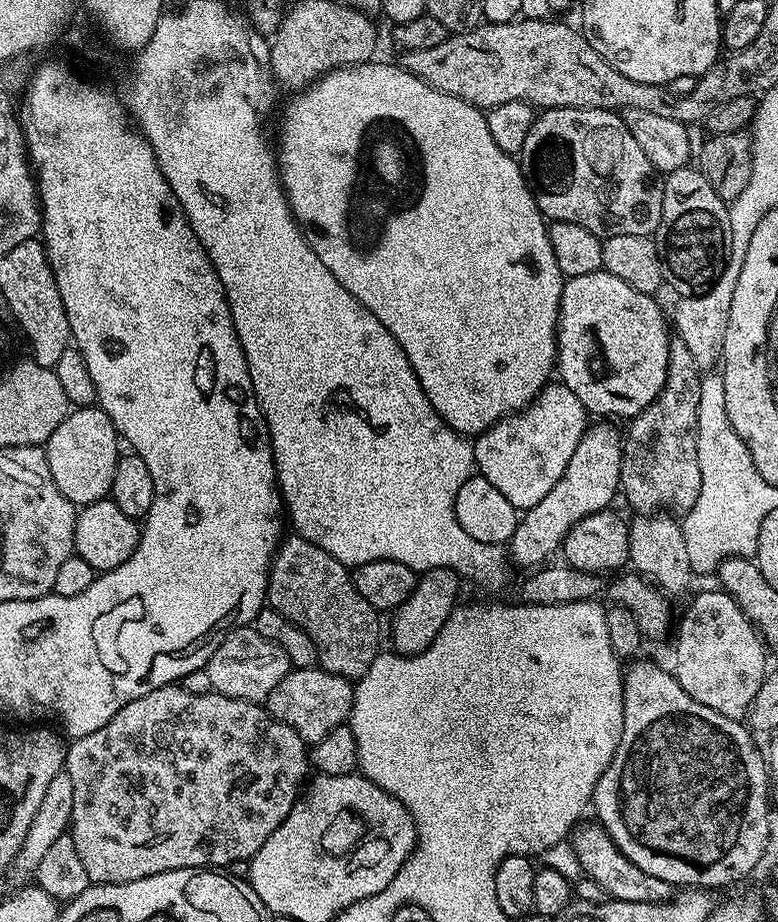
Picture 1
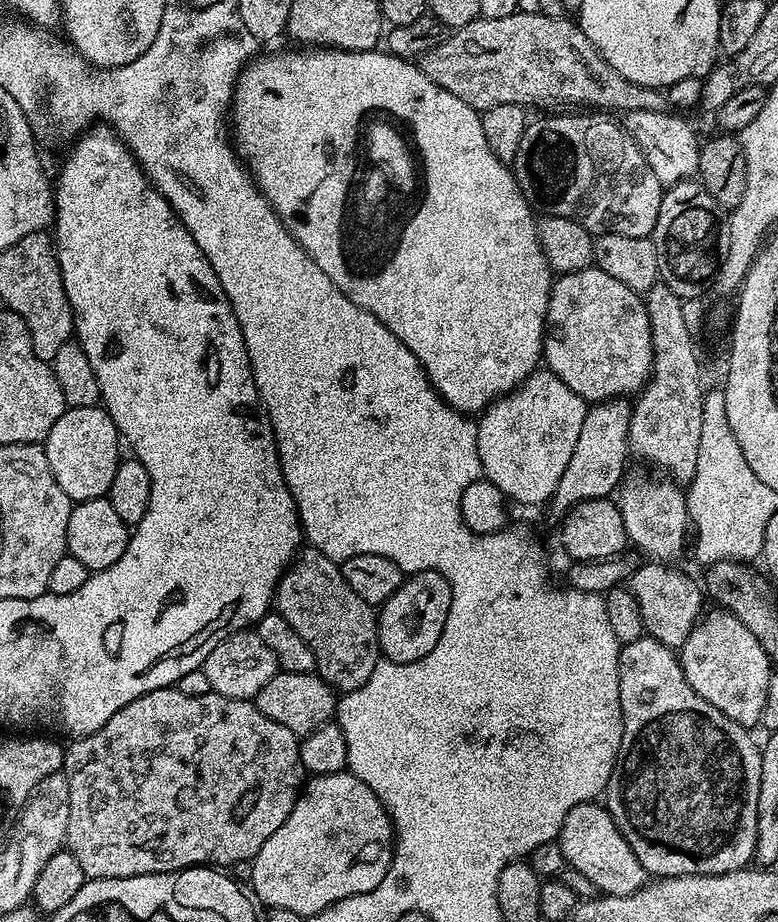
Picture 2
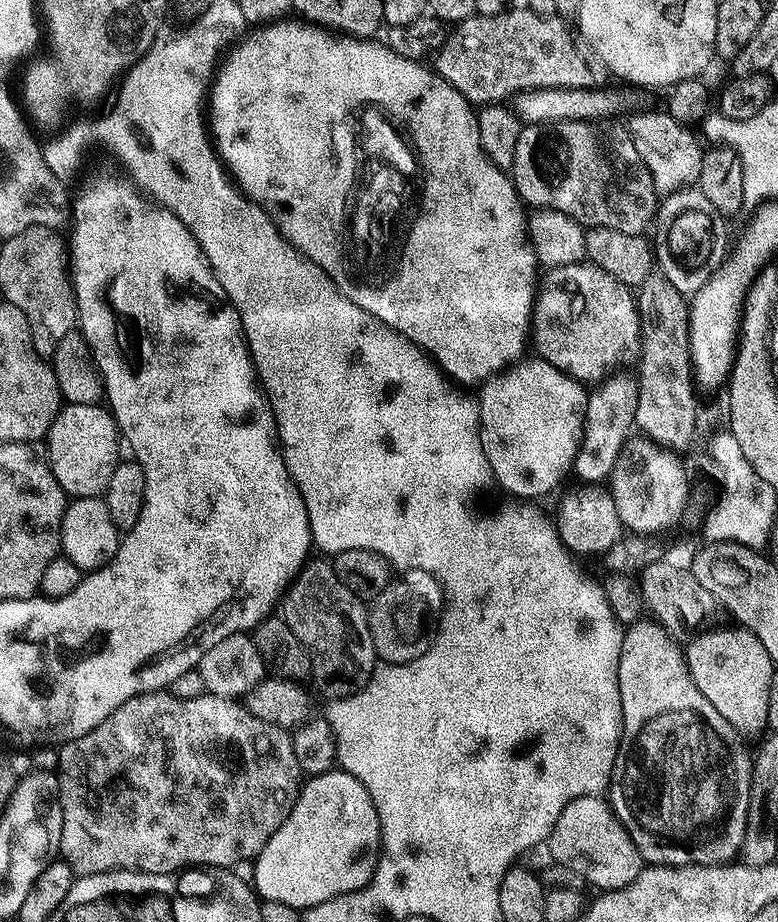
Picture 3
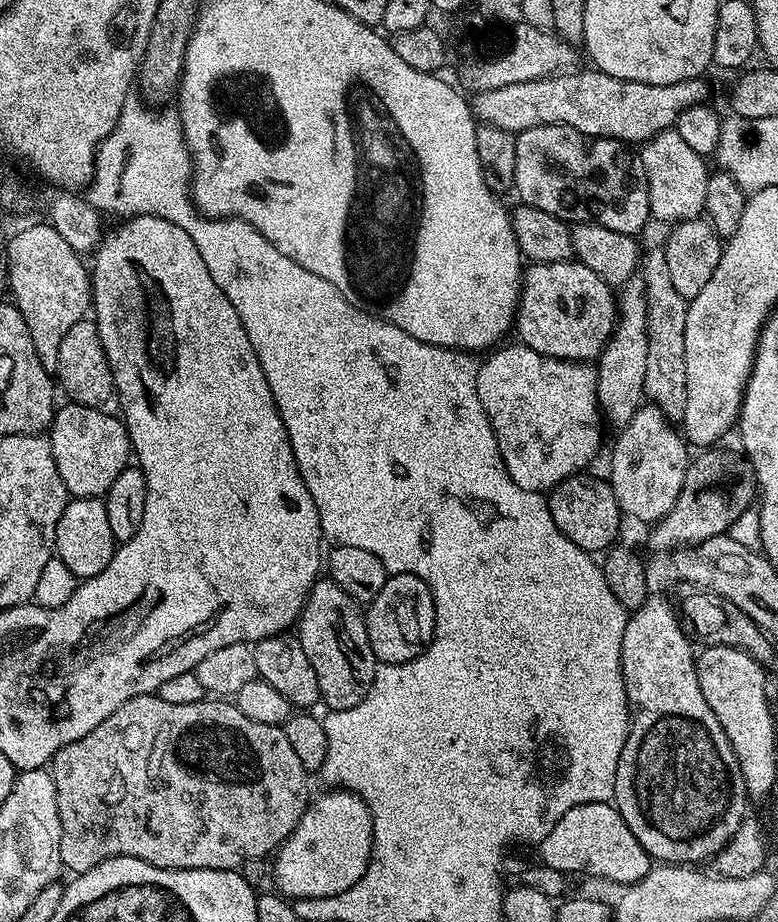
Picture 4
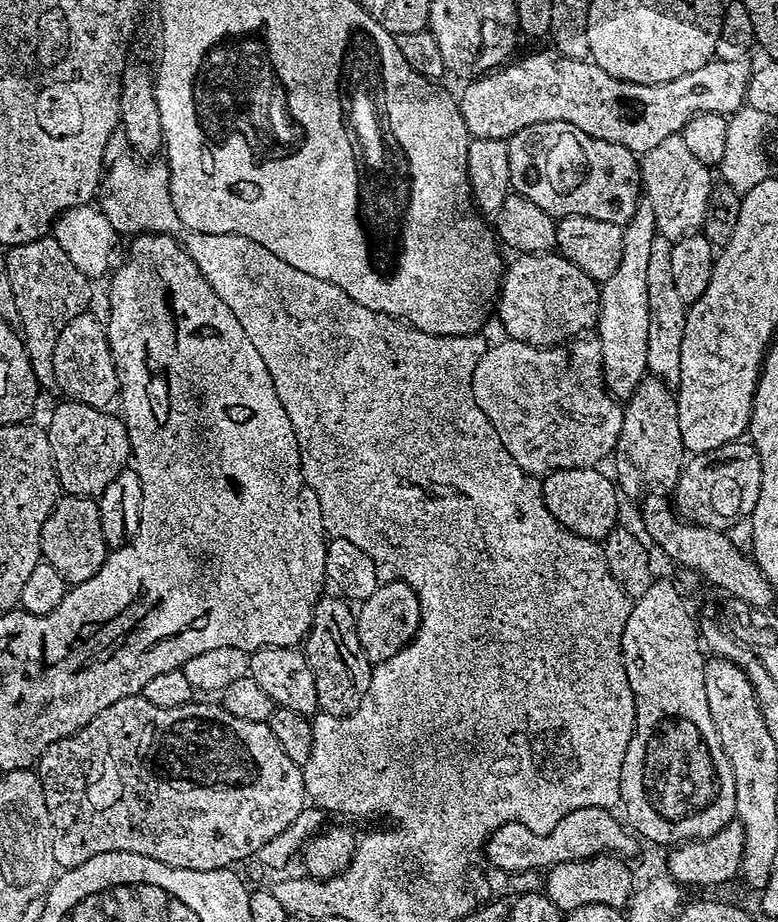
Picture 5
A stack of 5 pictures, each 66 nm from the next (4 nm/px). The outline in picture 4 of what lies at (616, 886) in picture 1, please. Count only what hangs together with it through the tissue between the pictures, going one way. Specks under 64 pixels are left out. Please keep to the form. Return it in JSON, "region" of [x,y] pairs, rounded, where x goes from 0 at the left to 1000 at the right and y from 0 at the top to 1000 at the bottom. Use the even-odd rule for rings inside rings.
{"region":[[[758,870],[728,879],[728,883],[717,887],[712,900],[693,912],[692,920],[693,936],[702,940],[726,948],[752,946],[771,954],[788,954],[796,961],[817,959],[841,939],[838,930],[823,916],[820,909],[810,905],[810,896],[805,896],[799,883],[787,870]]]}

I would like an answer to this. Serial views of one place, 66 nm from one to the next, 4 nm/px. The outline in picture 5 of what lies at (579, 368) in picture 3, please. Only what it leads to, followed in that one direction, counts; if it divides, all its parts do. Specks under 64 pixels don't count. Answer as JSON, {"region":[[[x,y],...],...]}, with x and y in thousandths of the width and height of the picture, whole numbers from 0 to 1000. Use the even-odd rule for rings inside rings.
{"region":[[[675,273],[652,283],[635,334],[643,337],[649,366],[677,373],[708,375],[726,366],[744,366],[749,356],[767,350],[771,342],[771,313],[738,284],[707,273]]]}

